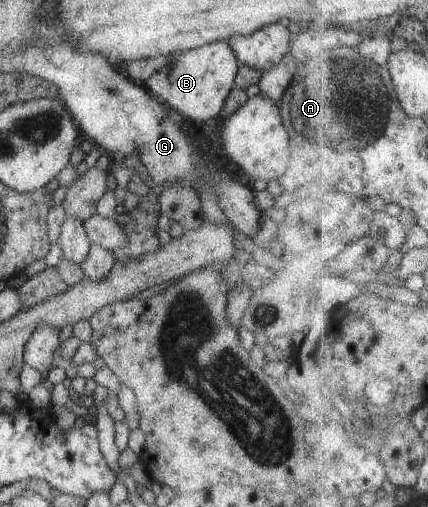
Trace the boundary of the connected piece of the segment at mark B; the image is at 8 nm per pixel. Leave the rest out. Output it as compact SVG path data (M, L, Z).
M216 41L206 43L196 49L176 53L175 59L169 69L162 69L145 83L154 97L158 97L162 103L176 109L184 118L193 121L206 122L209 119L216 119L224 108L228 95L234 89L234 79L238 74L239 63L230 49L228 41Z

